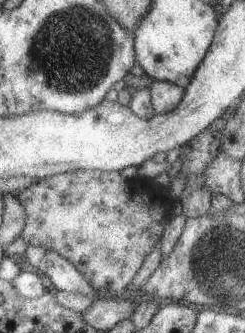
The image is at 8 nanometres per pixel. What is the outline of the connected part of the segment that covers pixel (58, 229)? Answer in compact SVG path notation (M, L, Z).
M80 171L50 176L33 181L30 187L19 191L16 196L27 211L22 236L27 244L43 245L69 259L95 287L99 300L118 298L125 292L143 268L147 255L160 243L169 219L180 210L175 199L171 205L167 205L167 189L159 183L153 187L153 183L147 183L147 179L138 176L129 179L115 171Z

